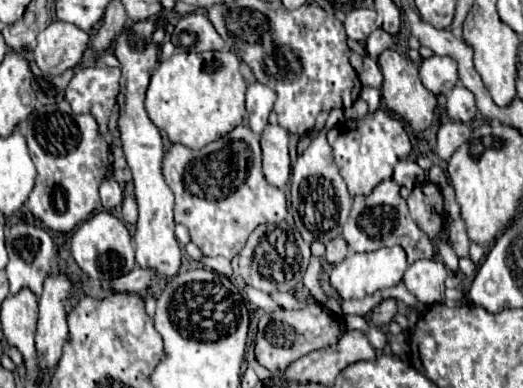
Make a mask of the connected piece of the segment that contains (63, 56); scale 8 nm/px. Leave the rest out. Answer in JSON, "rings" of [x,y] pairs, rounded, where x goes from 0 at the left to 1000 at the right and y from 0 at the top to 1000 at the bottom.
{"rings":[[[98,57],[75,93],[71,93],[71,124],[63,129],[63,144],[67,144],[67,160],[78,180],[86,180],[90,191],[120,191],[124,180],[140,175],[151,165],[163,124],[166,124],[166,108],[170,108],[170,88],[159,82],[155,72],[147,72],[143,62],[132,62],[132,57]]]}

